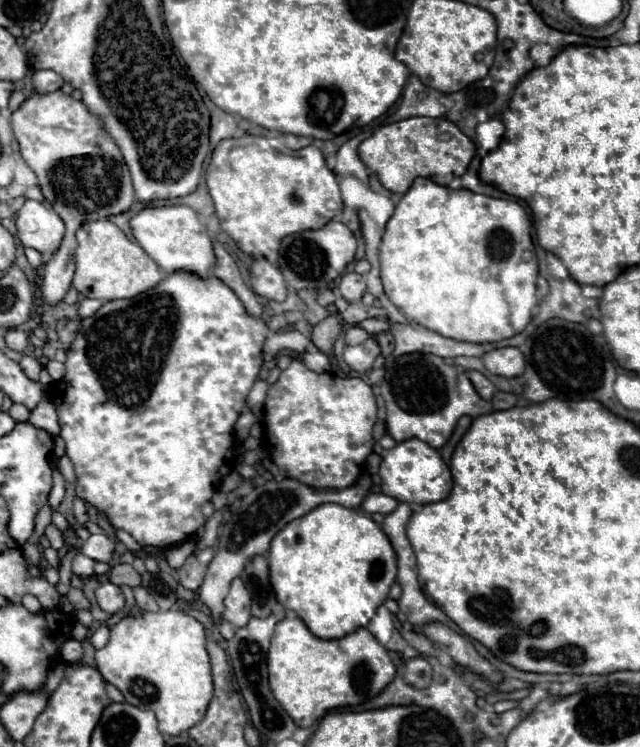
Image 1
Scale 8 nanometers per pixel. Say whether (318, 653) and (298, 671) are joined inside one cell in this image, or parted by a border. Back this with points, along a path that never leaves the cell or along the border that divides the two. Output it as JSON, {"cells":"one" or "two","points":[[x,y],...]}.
{"cells":"one","points":[[306,659]]}

